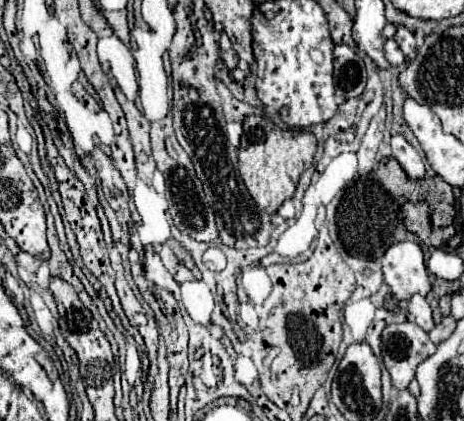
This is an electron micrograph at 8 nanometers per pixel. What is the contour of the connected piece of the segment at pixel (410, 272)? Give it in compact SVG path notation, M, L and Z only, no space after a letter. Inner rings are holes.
M404 240L392 244L382 256L384 280L396 300L410 300L414 294L430 292L430 278L424 264L424 252L416 242Z

